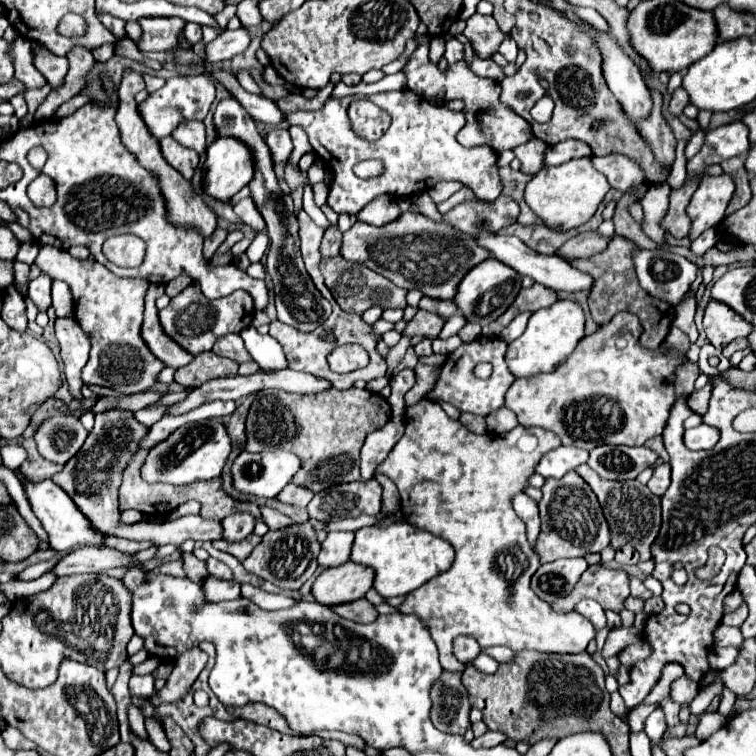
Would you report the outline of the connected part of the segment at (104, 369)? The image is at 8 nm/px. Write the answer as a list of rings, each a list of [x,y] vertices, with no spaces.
[[[41,247],[35,265],[39,265],[41,273],[47,273],[51,279],[61,279],[71,287],[75,317],[81,327],[91,333],[91,355],[83,367],[83,381],[87,385],[115,389],[121,395],[149,389],[159,371],[165,367],[157,357],[153,357],[139,335],[143,321],[143,297],[149,283],[145,279],[121,279],[101,263],[73,259],[67,251],[57,247]]]

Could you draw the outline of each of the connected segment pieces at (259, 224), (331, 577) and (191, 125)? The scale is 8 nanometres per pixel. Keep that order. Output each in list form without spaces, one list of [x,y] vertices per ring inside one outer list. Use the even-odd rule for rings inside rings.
[[[247,197],[247,199],[241,199],[241,201],[233,207],[233,211],[235,211],[237,217],[241,219],[241,223],[253,227],[255,231],[263,231],[263,229],[265,229],[265,221],[263,221],[261,213],[255,209],[255,205],[253,205],[253,201],[251,201],[249,197]]]
[[[347,561],[339,567],[325,569],[313,583],[311,595],[317,603],[333,607],[347,601],[363,599],[373,585],[373,571],[369,567]]]
[[[181,121],[177,129],[171,133],[175,141],[183,143],[185,147],[195,149],[197,153],[205,151],[205,125],[201,121]]]

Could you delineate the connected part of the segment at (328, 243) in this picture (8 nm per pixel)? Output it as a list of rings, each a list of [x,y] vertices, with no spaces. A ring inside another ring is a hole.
[[[333,225],[325,231],[323,243],[321,243],[321,255],[323,255],[323,259],[337,257],[339,249],[341,249],[341,231],[337,229],[337,225]]]

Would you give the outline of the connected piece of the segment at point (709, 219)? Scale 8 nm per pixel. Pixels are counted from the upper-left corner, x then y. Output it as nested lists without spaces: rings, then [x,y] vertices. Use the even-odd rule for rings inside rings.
[[[705,175],[701,185],[691,197],[691,203],[687,207],[687,215],[691,219],[691,231],[689,239],[697,239],[703,231],[715,227],[723,217],[727,203],[735,191],[735,183],[731,175],[719,175],[709,177]]]

